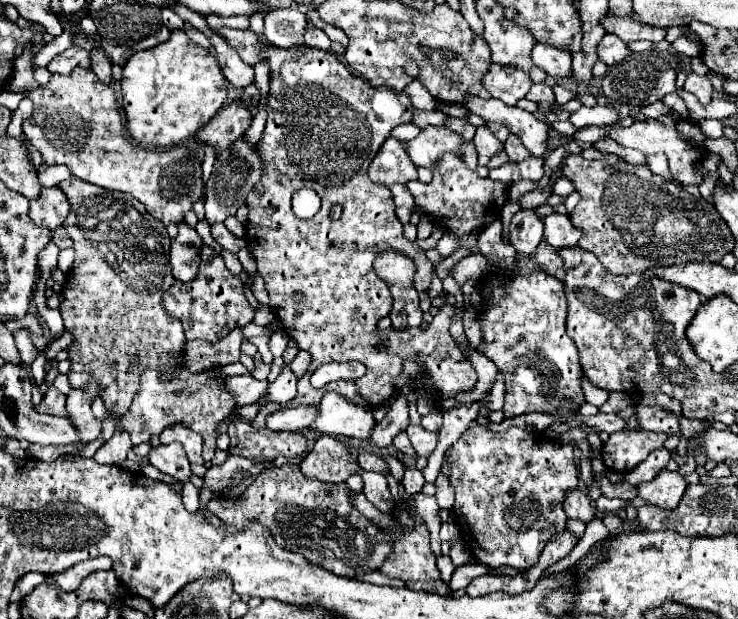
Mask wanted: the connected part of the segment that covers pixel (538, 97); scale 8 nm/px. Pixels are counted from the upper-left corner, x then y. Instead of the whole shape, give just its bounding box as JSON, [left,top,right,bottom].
[527,83,555,103]

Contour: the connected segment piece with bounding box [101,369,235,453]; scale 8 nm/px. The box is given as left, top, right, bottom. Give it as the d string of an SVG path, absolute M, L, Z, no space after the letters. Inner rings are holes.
M147 369L141 375L141 389L133 397L133 403L125 417L119 417L119 423L103 423L101 437L105 441L111 439L115 427L121 427L131 435L133 445L141 445L151 441L151 435L159 435L165 427L171 425L185 425L193 429L195 433L203 435L205 441L205 453L215 449L217 441L217 425L229 417L229 413L235 409L233 397L225 391L223 379L215 379L215 369L205 373L193 374L187 370L173 373L173 379L169 383L161 383L159 375L151 369Z

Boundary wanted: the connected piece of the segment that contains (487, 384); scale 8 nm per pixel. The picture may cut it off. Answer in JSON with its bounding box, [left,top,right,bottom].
[459,345,497,403]

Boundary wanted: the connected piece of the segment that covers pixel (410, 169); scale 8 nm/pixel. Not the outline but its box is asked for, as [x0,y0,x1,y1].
[369,137,417,187]

